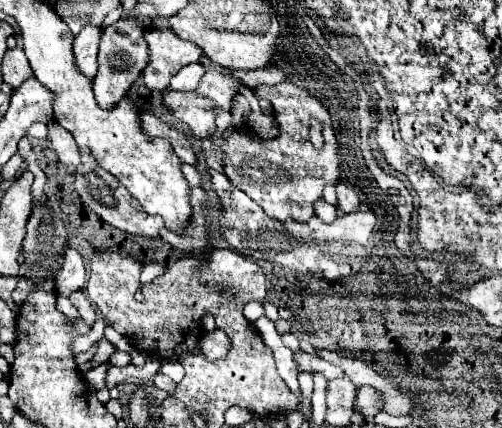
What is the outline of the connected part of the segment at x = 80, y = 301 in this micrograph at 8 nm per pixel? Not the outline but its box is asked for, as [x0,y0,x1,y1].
[70,292,96,326]

